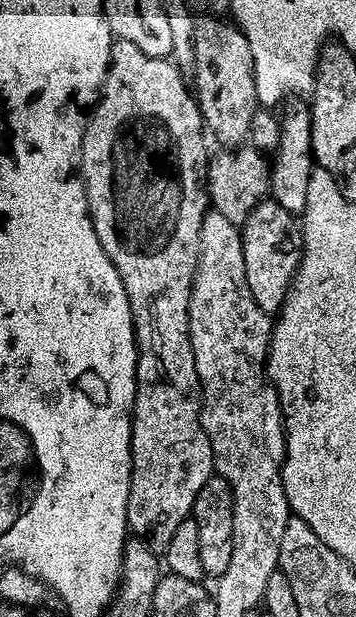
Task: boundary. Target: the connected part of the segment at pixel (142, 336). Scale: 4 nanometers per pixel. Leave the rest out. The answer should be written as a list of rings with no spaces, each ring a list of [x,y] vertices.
[[[114,38],[109,72],[105,75],[105,83],[99,92],[99,98],[88,116],[83,145],[81,146],[81,177],[85,181],[89,216],[95,225],[95,237],[99,237],[99,245],[103,245],[103,253],[111,257],[111,265],[119,273],[123,281],[123,289],[127,289],[127,301],[131,305],[133,332],[137,338],[137,392],[133,402],[133,424],[131,425],[131,485],[127,497],[127,521],[129,531],[138,539],[142,539],[149,548],[158,553],[164,553],[171,543],[171,536],[183,521],[193,514],[195,496],[203,484],[215,474],[213,469],[213,454],[211,441],[201,424],[201,382],[195,369],[195,353],[189,340],[189,298],[193,288],[193,278],[197,272],[199,261],[199,229],[203,229],[203,217],[210,206],[209,192],[205,181],[207,170],[207,154],[205,155],[206,132],[203,130],[201,110],[197,108],[197,100],[186,76],[168,58],[147,57],[143,49],[131,45],[131,41]]]

